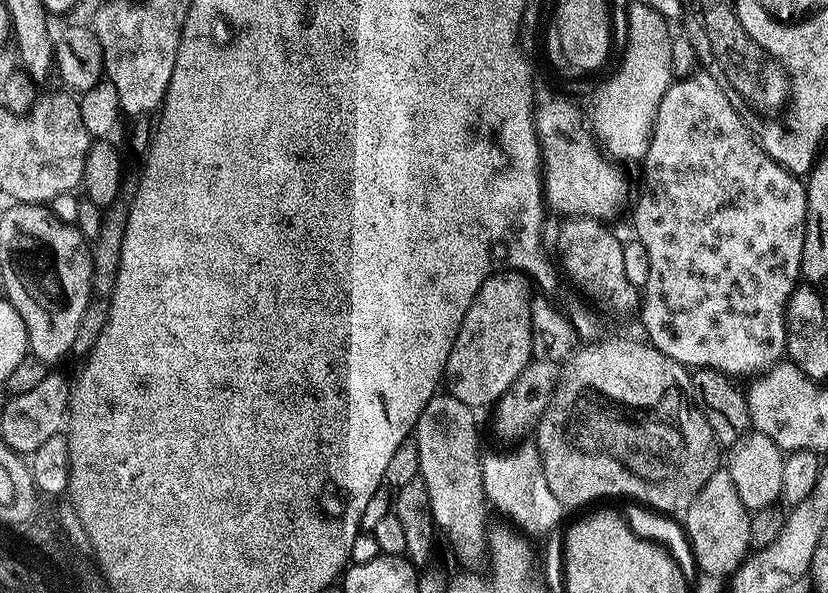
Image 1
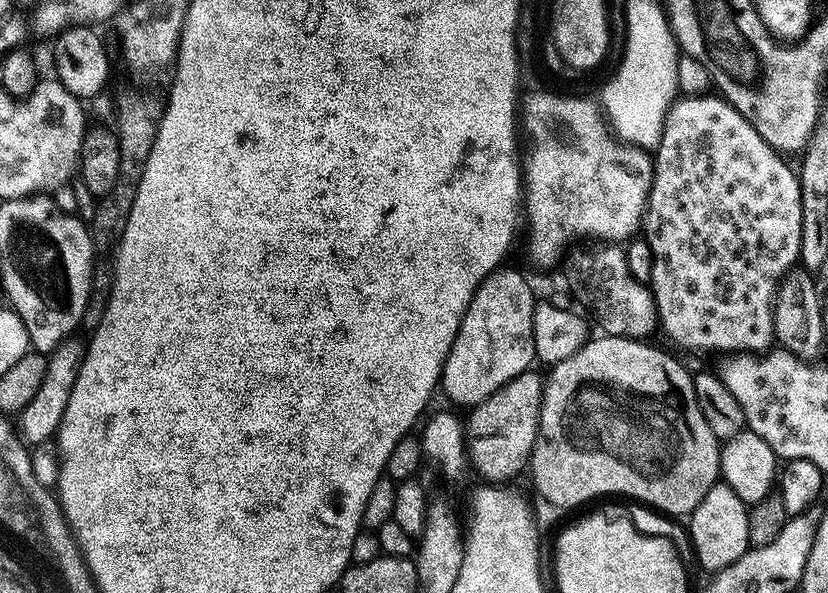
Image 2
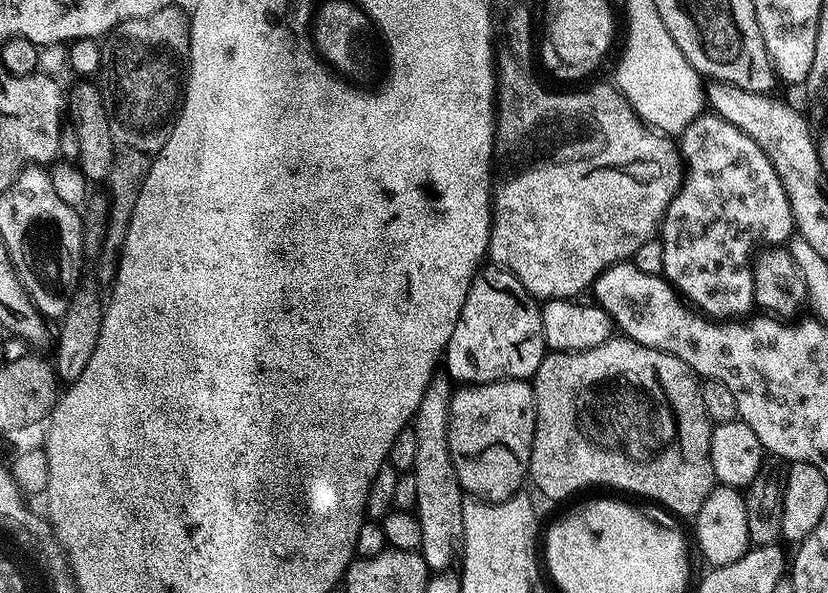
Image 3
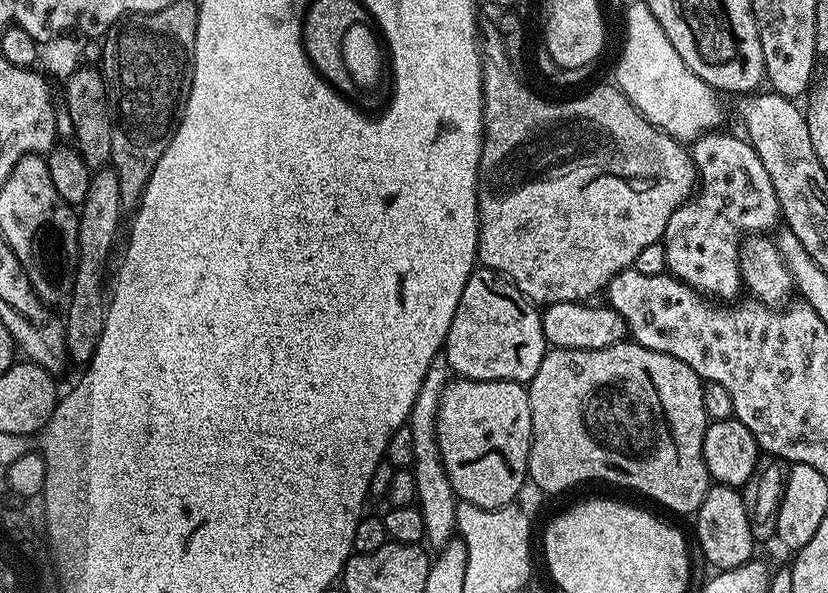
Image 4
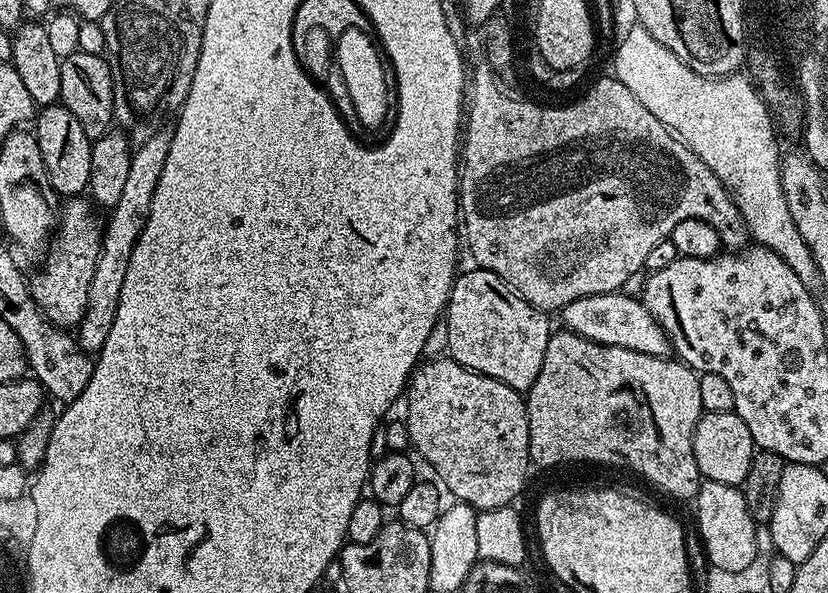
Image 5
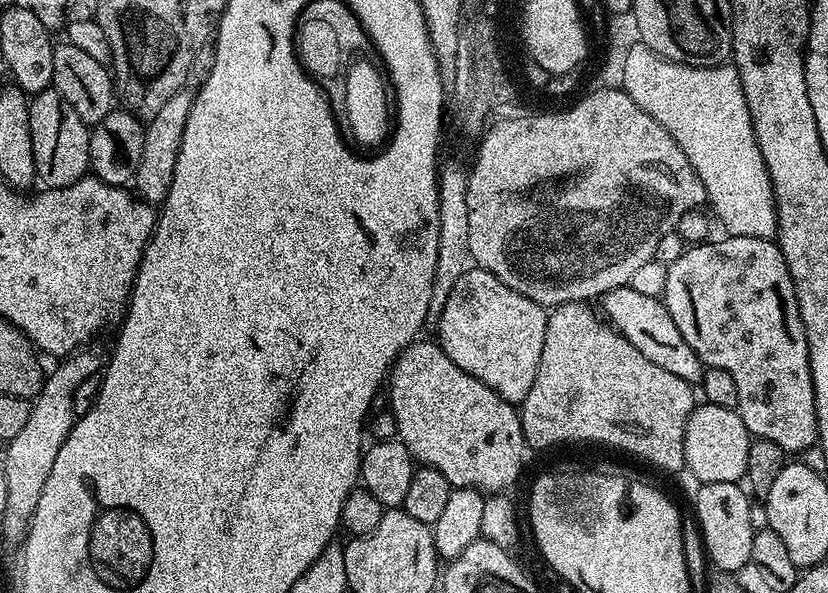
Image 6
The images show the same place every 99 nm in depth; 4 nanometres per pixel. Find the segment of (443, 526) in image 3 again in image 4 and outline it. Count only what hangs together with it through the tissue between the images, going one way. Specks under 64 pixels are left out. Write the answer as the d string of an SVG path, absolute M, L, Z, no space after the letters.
M443 350L434 354L430 361L430 368L426 370L426 378L422 378L422 386L418 390L418 398L414 398L414 406L408 415L407 427L414 434L414 460L410 465L410 471L416 479L416 500L420 513L424 518L424 534L427 543L443 546L448 543L456 530L456 505L458 492L452 489L453 477L446 474L444 463L440 460L440 447L436 445L434 435L434 413L436 405L440 402L440 396L450 383L450 369L448 356Z

